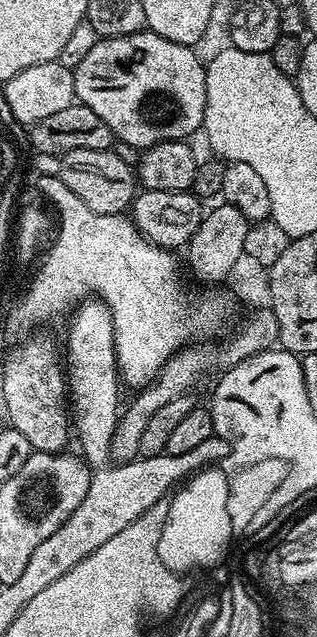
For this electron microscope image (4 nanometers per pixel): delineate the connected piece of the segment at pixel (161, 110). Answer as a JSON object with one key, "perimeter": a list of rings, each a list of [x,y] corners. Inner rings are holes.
{"perimeter":[[[144,29],[125,37],[100,38],[99,42],[93,45],[93,49],[89,49],[89,53],[85,53],[83,60],[73,69],[75,72],[75,98],[82,106],[93,109],[93,113],[97,113],[97,117],[101,117],[101,121],[105,121],[105,125],[109,125],[112,136],[116,140],[128,142],[131,146],[146,149],[158,143],[168,143],[174,139],[186,140],[191,137],[187,135],[193,134],[194,131],[198,132],[202,128],[203,118],[205,117],[205,77],[207,76],[207,69],[204,60],[202,58],[199,60],[194,55],[195,53],[192,48],[169,41],[165,37],[153,33],[150,29]]]}

